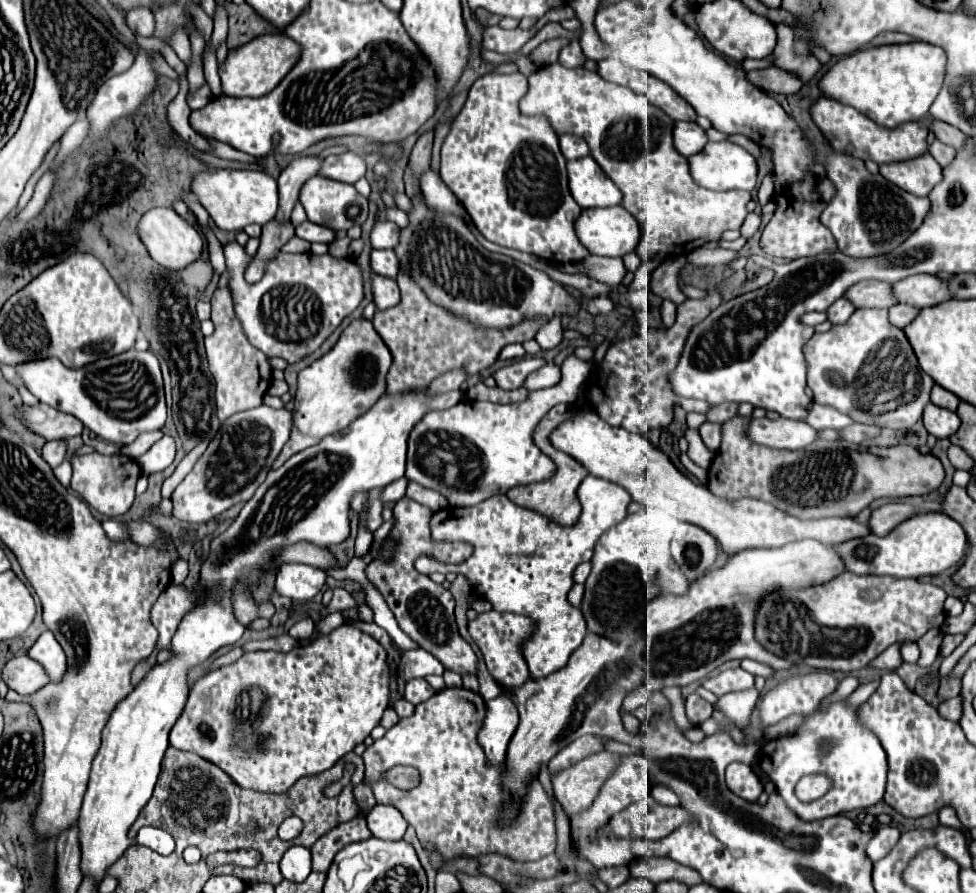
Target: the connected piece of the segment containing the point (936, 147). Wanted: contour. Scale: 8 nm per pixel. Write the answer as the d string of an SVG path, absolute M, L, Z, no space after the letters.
M934 140L932 142L932 146L928 148L928 152L934 156L934 160L944 168L946 164L950 164L950 160L954 158L954 154L956 154L956 150L952 148L952 146L948 146L948 144L942 144L940 140Z

